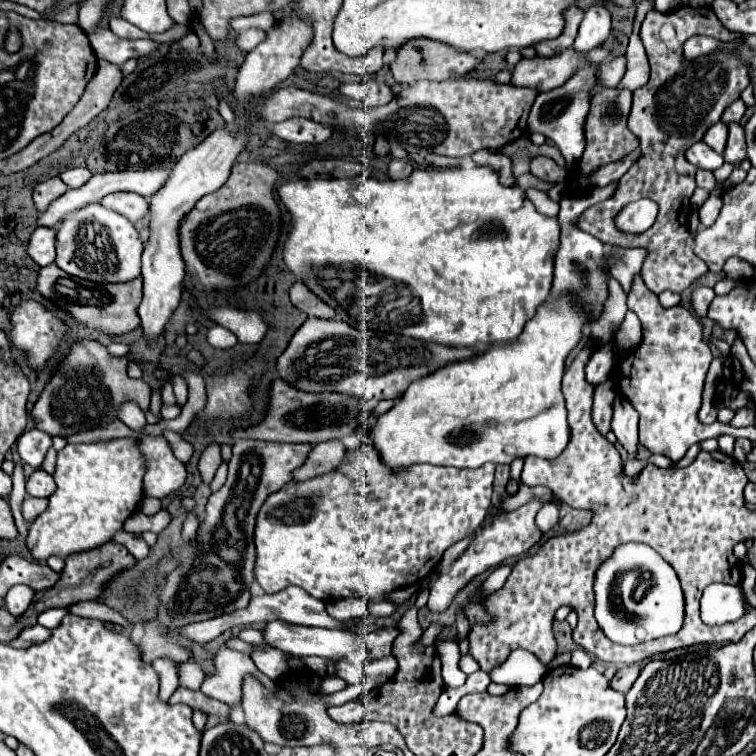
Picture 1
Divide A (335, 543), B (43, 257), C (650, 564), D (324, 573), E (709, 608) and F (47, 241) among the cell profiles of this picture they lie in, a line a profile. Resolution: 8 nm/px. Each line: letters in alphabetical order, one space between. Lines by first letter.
A D
B F
C
E

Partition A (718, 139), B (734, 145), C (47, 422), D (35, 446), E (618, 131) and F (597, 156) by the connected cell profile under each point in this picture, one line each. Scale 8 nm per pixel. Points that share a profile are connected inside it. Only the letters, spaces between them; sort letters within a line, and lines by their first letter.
A
B
C
D
E F

